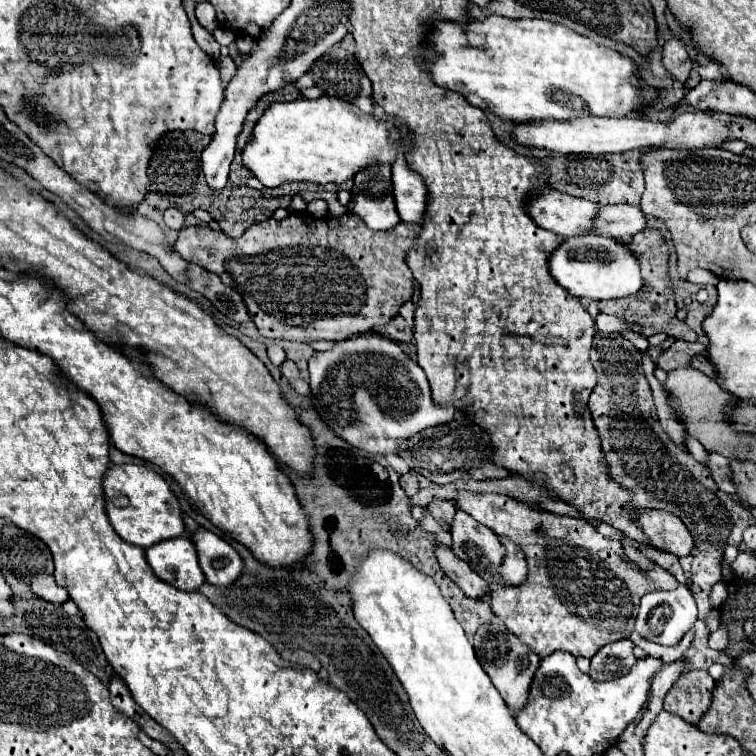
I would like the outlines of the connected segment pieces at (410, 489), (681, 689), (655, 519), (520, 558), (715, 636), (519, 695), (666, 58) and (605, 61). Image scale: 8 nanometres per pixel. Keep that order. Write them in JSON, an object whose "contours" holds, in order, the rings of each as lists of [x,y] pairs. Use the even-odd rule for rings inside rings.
{"contours":[[[[408,472],[408,474],[402,474],[400,476],[400,486],[402,490],[408,494],[408,496],[414,496],[418,492],[418,476]]],[[[708,670],[682,673],[664,698],[664,710],[690,724],[696,724],[711,704],[714,686],[716,682]]],[[[642,508],[634,514],[638,528],[648,536],[648,542],[664,552],[676,556],[688,556],[694,548],[694,540],[680,518],[666,510]]],[[[502,540],[502,544],[506,546],[506,560],[502,560],[502,564],[498,568],[498,576],[502,578],[502,582],[506,586],[520,584],[524,580],[524,574],[526,574],[524,554],[522,554],[522,550],[518,550],[518,546],[514,542]]],[[[720,624],[718,630],[714,630],[714,632],[710,634],[708,644],[710,644],[710,648],[720,650],[720,652],[726,652],[726,650],[728,650],[728,630],[726,630],[724,624]]],[[[484,624],[480,628],[480,632],[476,632],[476,636],[474,636],[474,650],[476,650],[478,662],[490,676],[492,684],[496,686],[496,690],[500,692],[504,702],[512,710],[520,710],[524,706],[524,702],[528,700],[528,686],[540,664],[540,658],[524,642],[520,642],[520,638],[516,638],[516,634],[512,634],[508,628],[500,626],[500,624]]],[[[672,34],[672,36],[668,38],[668,42],[664,44],[662,62],[664,62],[666,70],[668,70],[672,76],[676,76],[680,82],[686,82],[686,80],[688,80],[692,62],[690,62],[690,54],[688,54],[686,44],[684,44],[678,36]]],[[[488,16],[482,22],[470,18],[468,24],[438,22],[436,30],[432,32],[432,54],[428,54],[428,62],[432,62],[432,76],[438,86],[454,90],[472,106],[478,106],[486,112],[492,110],[496,116],[512,122],[584,118],[584,104],[586,114],[590,116],[622,118],[628,114],[642,114],[642,106],[656,100],[662,92],[640,82],[638,68],[632,58],[548,20],[510,20]]]]}

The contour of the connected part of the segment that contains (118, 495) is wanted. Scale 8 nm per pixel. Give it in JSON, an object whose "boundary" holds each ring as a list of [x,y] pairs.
{"boundary":[[[136,464],[112,466],[104,476],[104,494],[106,512],[114,530],[130,544],[150,548],[160,540],[178,538],[186,532],[178,498],[170,490],[168,482],[146,466]]]}

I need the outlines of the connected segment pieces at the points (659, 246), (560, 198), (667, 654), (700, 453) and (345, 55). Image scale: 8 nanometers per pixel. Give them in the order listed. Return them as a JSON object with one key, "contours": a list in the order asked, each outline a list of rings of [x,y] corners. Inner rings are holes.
{"contours":[[[[642,230],[640,234],[634,234],[634,238],[630,242],[626,242],[628,248],[632,248],[632,252],[636,254],[640,268],[642,268],[642,278],[644,278],[644,286],[640,290],[640,294],[634,294],[632,298],[618,298],[618,300],[608,300],[608,302],[600,302],[600,310],[604,314],[612,314],[618,316],[626,322],[634,322],[640,324],[646,336],[658,334],[658,332],[666,332],[672,338],[682,338],[686,342],[698,342],[698,336],[692,328],[686,326],[686,322],[680,322],[676,318],[676,302],[674,302],[674,294],[670,290],[670,280],[668,280],[668,270],[666,270],[666,260],[668,260],[668,246],[664,236],[658,230]]],[[[558,190],[532,194],[528,206],[528,212],[534,216],[536,222],[540,222],[542,228],[564,238],[592,234],[598,210],[600,206],[596,202],[568,196]]],[[[690,629],[682,640],[674,647],[655,644],[641,637],[635,630],[630,632],[630,636],[628,636],[628,638],[630,638],[635,645],[641,647],[646,654],[661,659],[664,662],[673,662],[682,658],[687,649],[691,646],[694,639],[694,631]]],[[[686,432],[686,450],[698,460],[698,462],[702,462],[702,464],[706,464],[706,460],[708,460],[708,452],[706,452],[706,448],[700,444],[700,442],[696,442],[696,438],[692,438],[692,434],[690,432]]],[[[332,46],[324,56],[320,56],[314,64],[312,64],[312,72],[316,76],[316,84],[312,88],[300,89],[300,92],[305,98],[316,99],[320,96],[338,96],[344,98],[348,102],[354,102],[354,106],[358,106],[360,110],[372,114],[372,86],[368,76],[360,70],[360,64],[356,62],[354,54],[348,50],[342,50],[340,46]],[[324,88],[324,90],[322,90]]]]}

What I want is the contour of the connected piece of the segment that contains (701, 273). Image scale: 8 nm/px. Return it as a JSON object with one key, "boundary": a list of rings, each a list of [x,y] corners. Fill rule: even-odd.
{"boundary":[[[692,270],[692,274],[688,274],[688,282],[692,282],[692,284],[716,284],[718,278],[708,270]]]}

